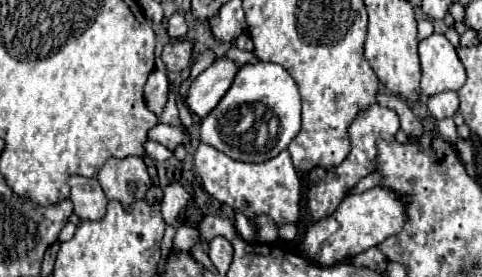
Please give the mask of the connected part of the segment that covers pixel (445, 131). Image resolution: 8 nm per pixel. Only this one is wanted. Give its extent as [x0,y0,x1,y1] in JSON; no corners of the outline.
[437,119,459,145]

